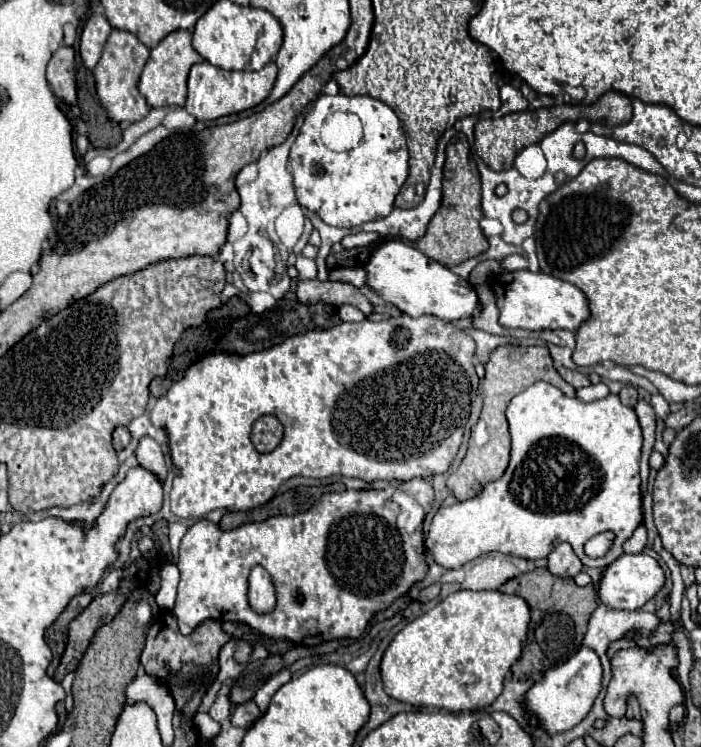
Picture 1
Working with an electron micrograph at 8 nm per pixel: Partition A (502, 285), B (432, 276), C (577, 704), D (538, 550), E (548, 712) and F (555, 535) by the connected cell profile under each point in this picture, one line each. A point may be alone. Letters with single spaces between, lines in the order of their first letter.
A
B
C E
D F

